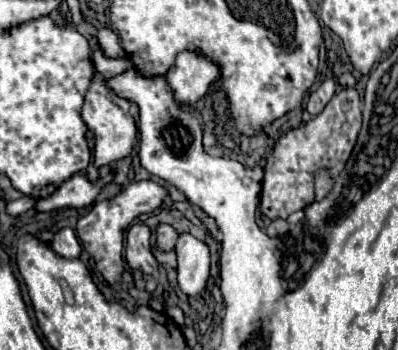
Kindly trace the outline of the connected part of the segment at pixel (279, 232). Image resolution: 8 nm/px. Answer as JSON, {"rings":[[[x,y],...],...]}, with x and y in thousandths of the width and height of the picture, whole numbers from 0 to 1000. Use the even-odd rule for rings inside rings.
{"rings":[[[683,629],[678,646],[668,651],[668,669],[673,674],[714,674],[724,663],[724,634],[719,629]]]}

